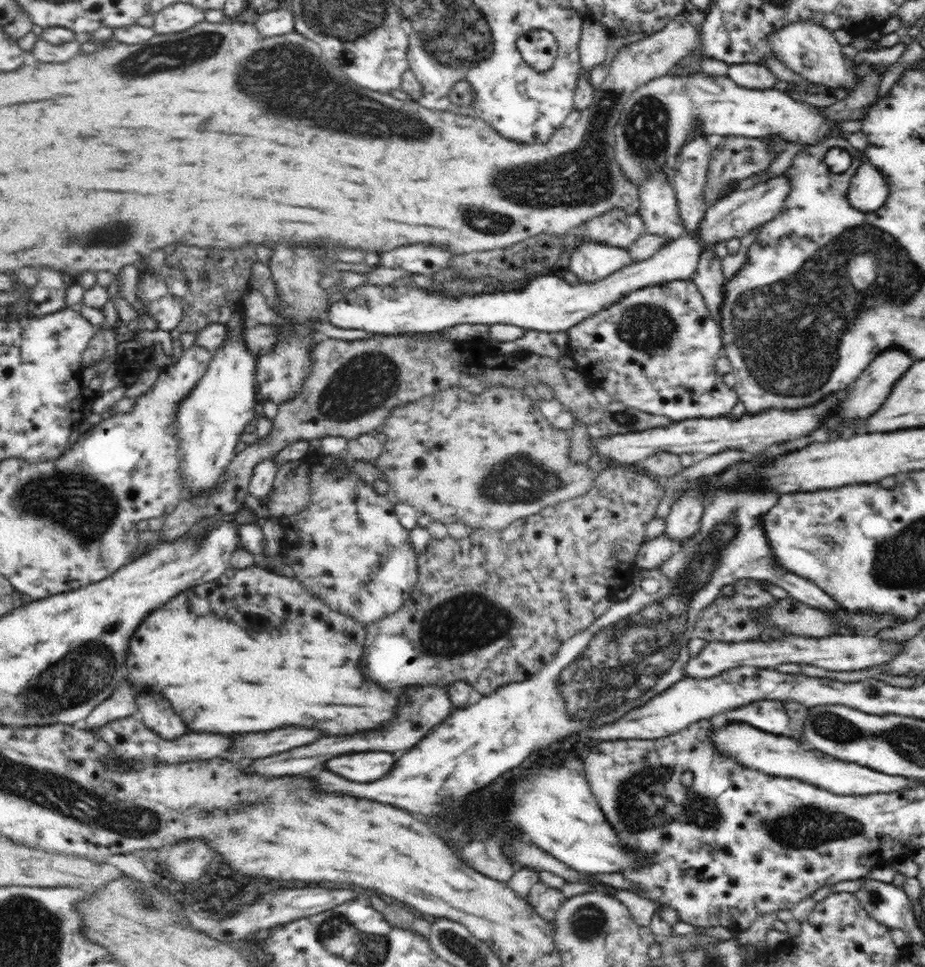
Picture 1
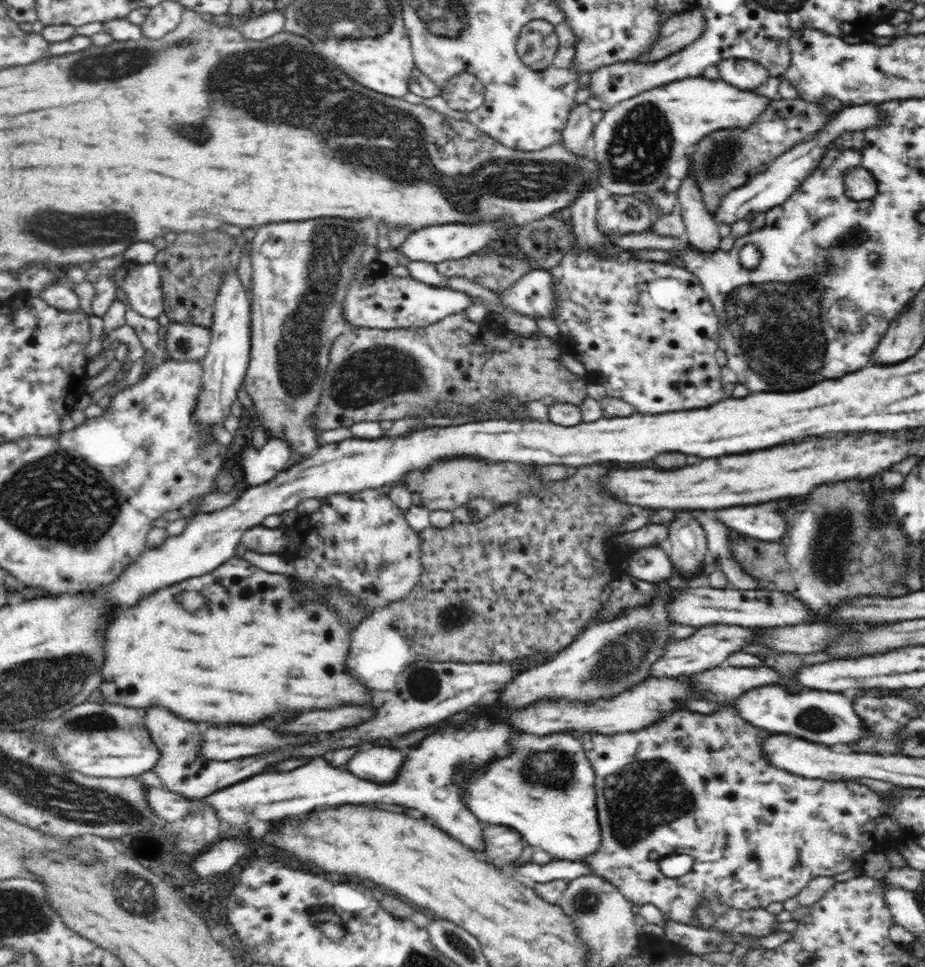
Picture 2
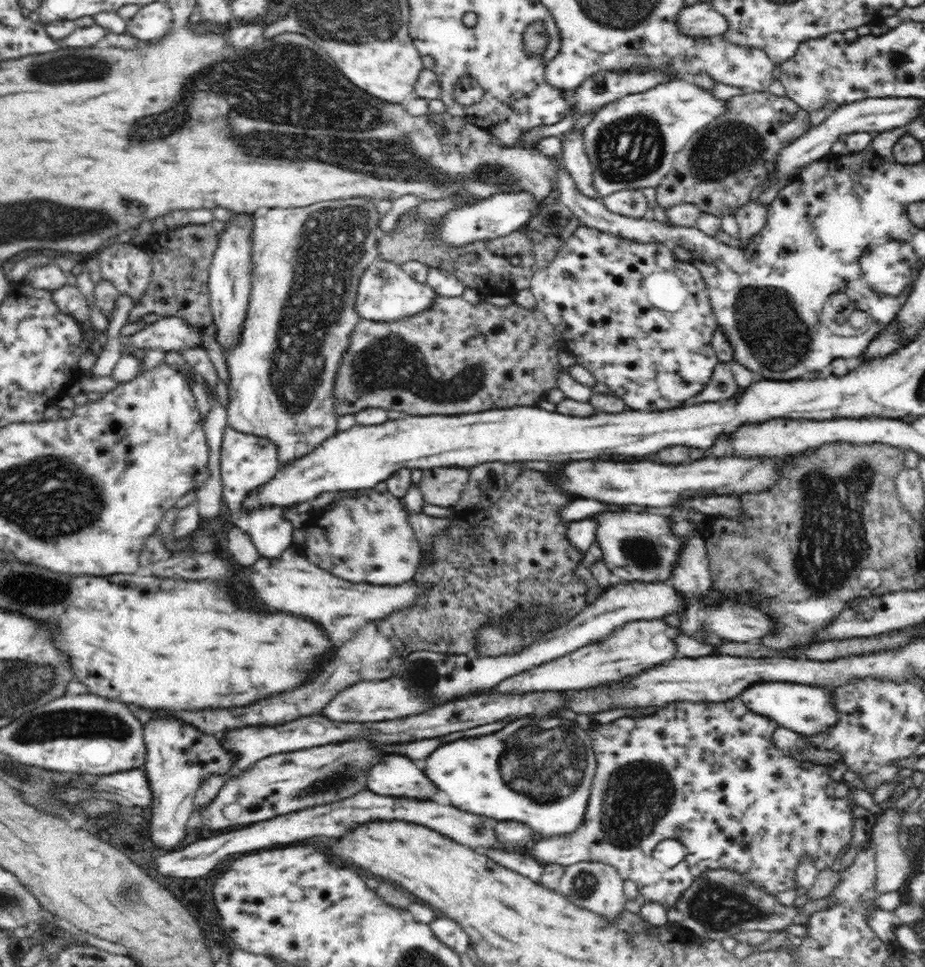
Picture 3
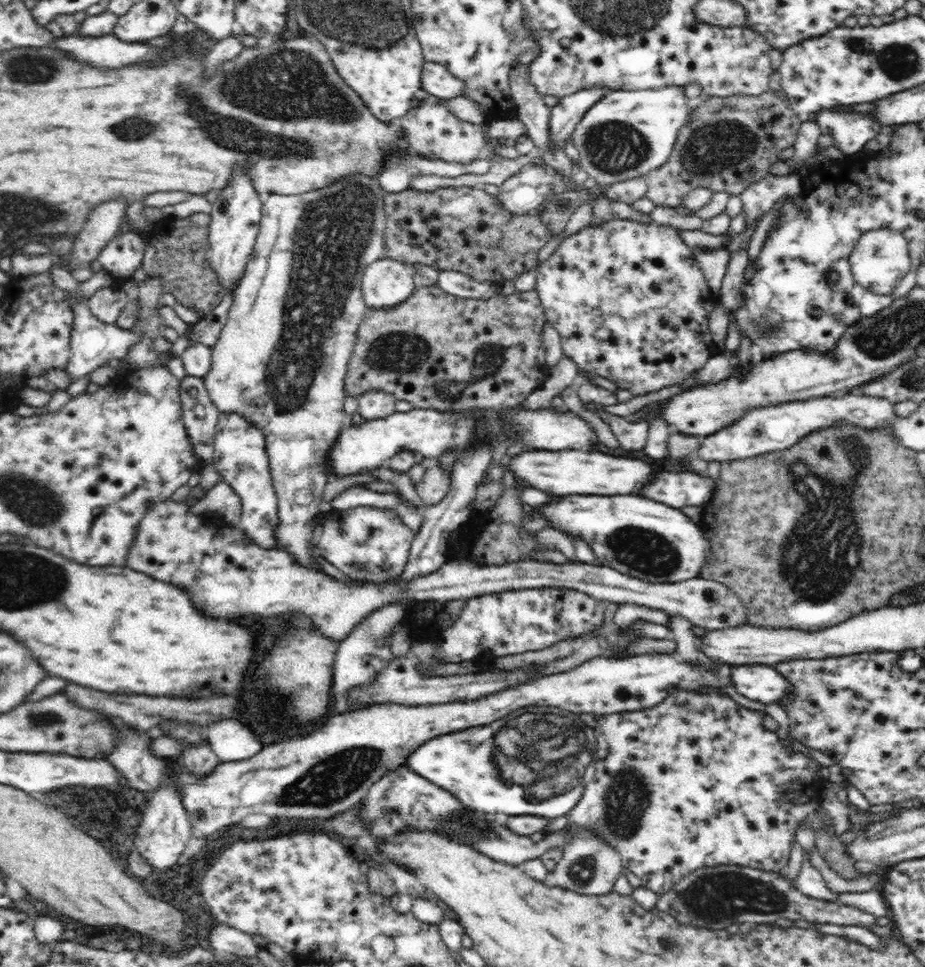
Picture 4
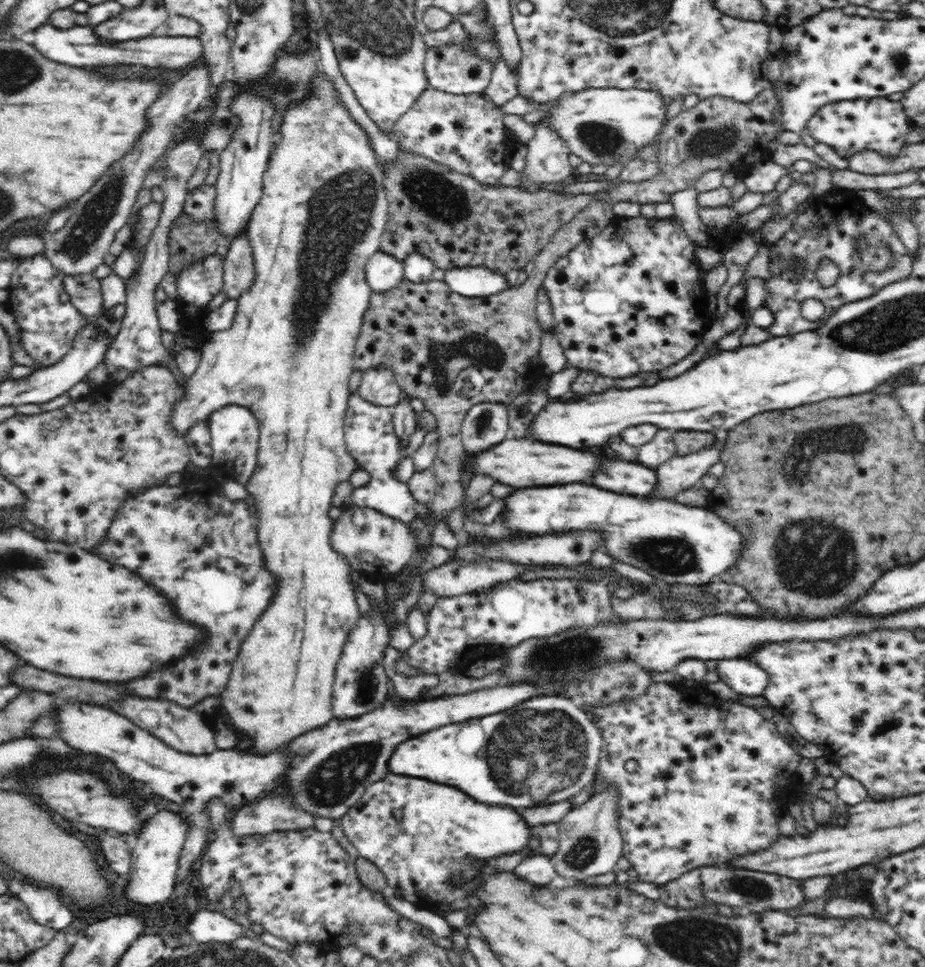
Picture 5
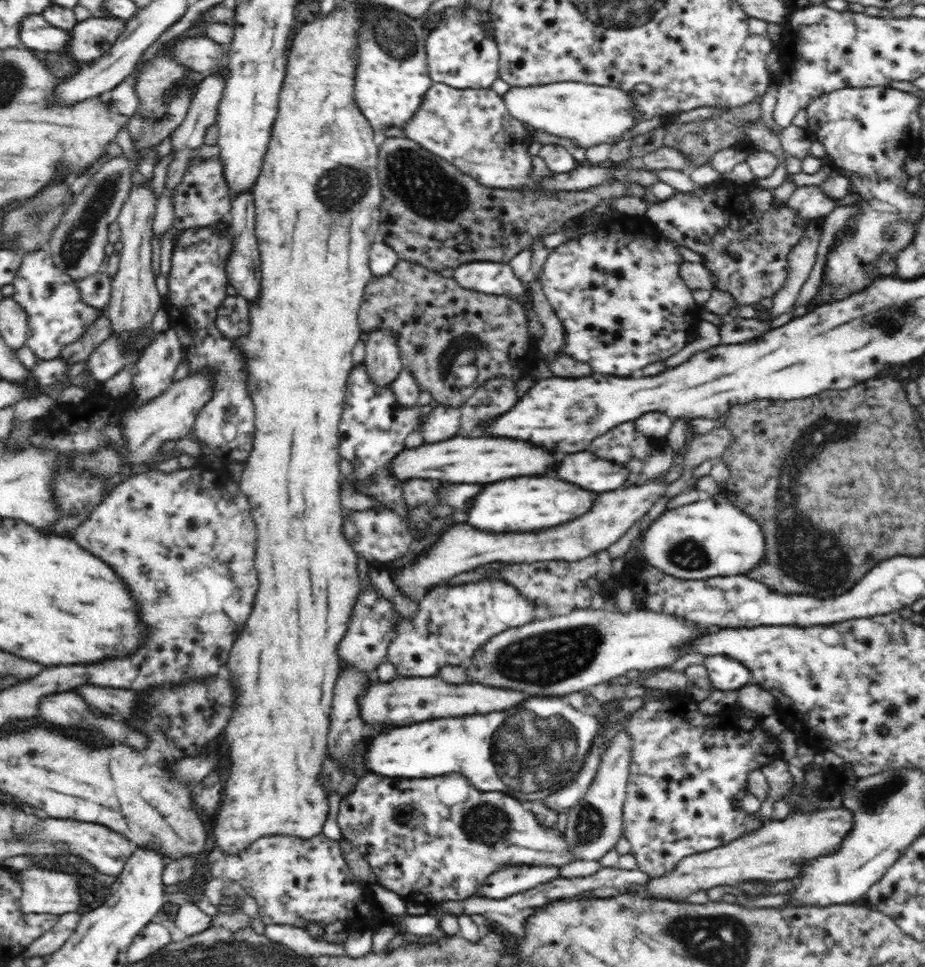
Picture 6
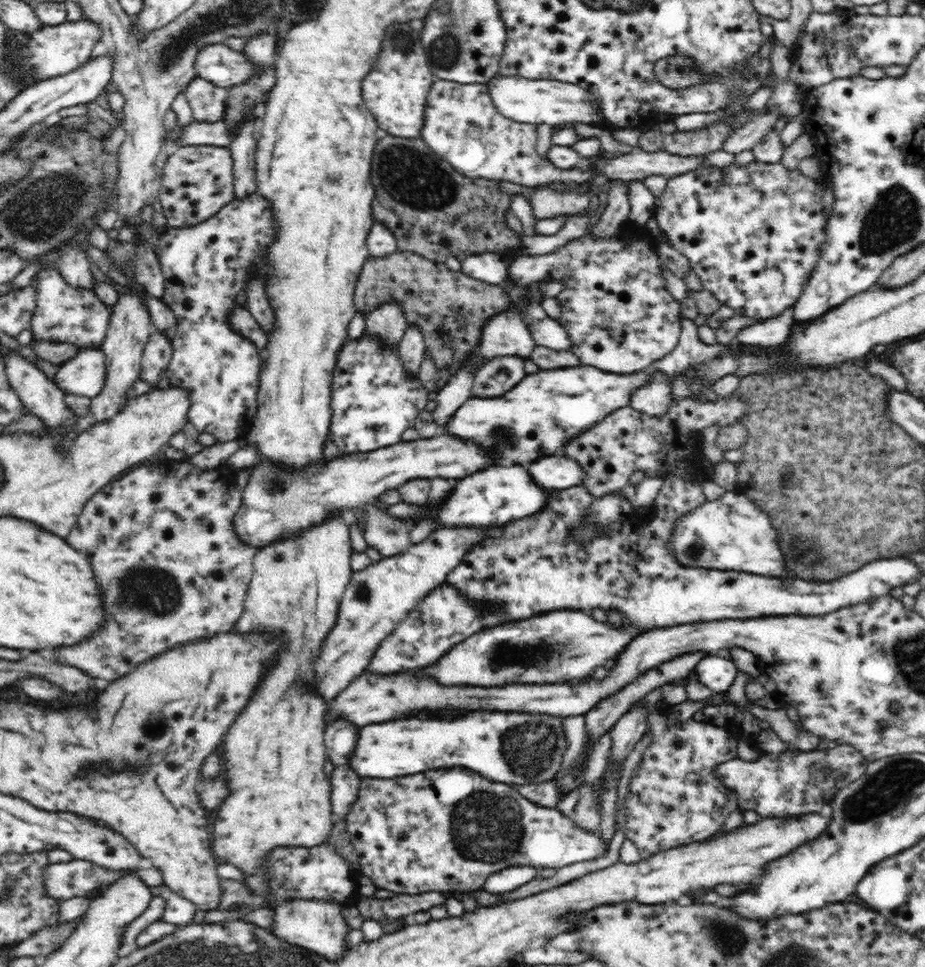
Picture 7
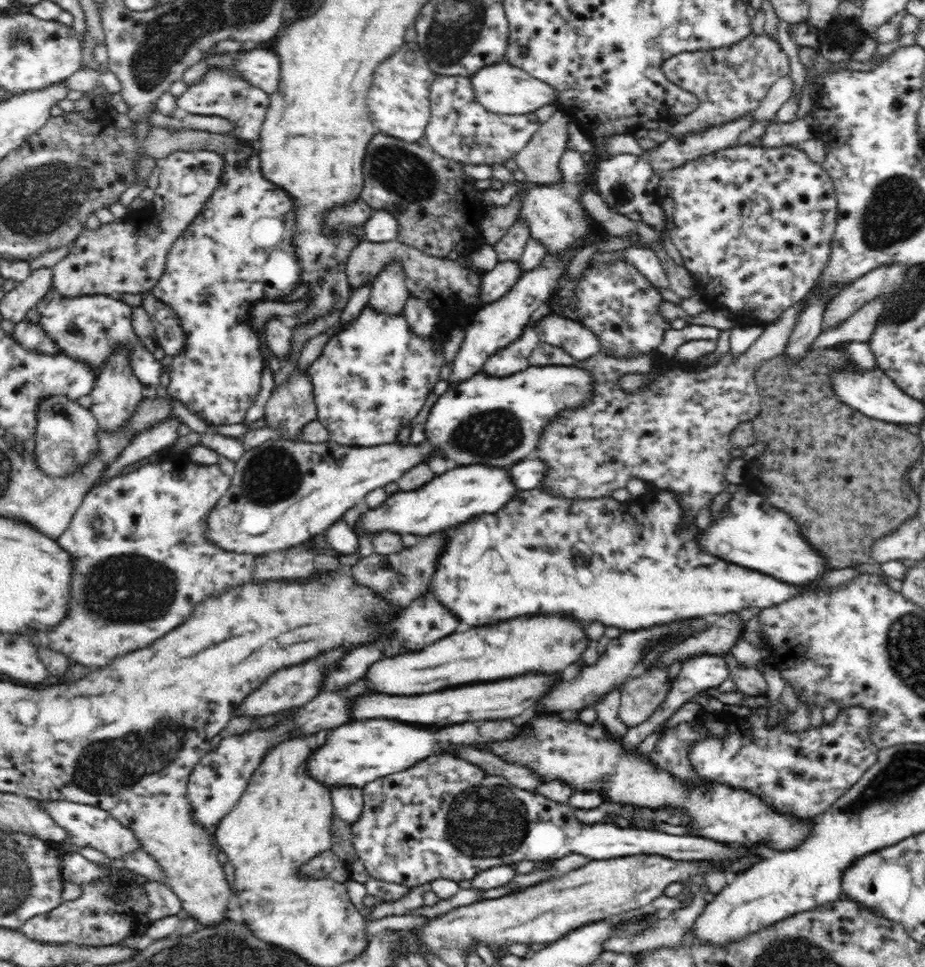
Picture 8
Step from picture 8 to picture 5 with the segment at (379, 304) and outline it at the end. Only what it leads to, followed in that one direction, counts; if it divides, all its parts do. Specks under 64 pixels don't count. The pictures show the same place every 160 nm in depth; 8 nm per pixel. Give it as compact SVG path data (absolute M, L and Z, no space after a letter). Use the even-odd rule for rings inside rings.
M375 367L364 373L357 392L364 401L388 408L394 408L404 394L388 367Z

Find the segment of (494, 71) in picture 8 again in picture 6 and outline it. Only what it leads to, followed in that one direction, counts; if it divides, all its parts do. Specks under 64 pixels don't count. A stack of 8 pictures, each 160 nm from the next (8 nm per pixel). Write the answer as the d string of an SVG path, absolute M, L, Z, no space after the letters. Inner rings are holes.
M556 82L544 86L512 86L502 96L506 109L521 123L530 124L541 132L560 138L570 138L575 146L592 148L598 144L614 144L636 126L634 99L628 93L614 87L582 82Z

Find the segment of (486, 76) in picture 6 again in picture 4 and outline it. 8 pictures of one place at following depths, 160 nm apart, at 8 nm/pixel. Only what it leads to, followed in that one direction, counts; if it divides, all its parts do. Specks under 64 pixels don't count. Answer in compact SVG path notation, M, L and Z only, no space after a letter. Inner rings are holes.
M425 61L421 74L421 88L422 92L430 96L450 99L463 94L464 83L452 76L445 66Z

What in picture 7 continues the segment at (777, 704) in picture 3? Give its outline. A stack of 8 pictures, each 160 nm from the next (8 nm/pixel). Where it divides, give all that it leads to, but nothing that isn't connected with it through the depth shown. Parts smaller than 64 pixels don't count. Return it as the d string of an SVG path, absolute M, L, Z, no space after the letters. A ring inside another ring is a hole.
M706 655L696 664L692 674L697 675L706 691L712 688L717 693L726 693L738 674L738 668L728 655Z

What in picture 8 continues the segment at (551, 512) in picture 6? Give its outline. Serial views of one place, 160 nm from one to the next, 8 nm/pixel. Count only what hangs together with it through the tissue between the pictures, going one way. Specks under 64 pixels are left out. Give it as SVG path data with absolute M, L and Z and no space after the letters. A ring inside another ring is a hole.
M472 464L464 468L448 470L442 476L436 476L420 490L404 492L398 490L396 494L388 495L387 501L376 509L371 509L360 516L356 522L354 533L361 538L364 532L374 536L376 533L388 531L392 533L415 534L419 538L432 533L443 532L464 524L480 514L496 514L505 508L518 492L519 488L512 484L512 478L502 468L488 468L483 464Z

